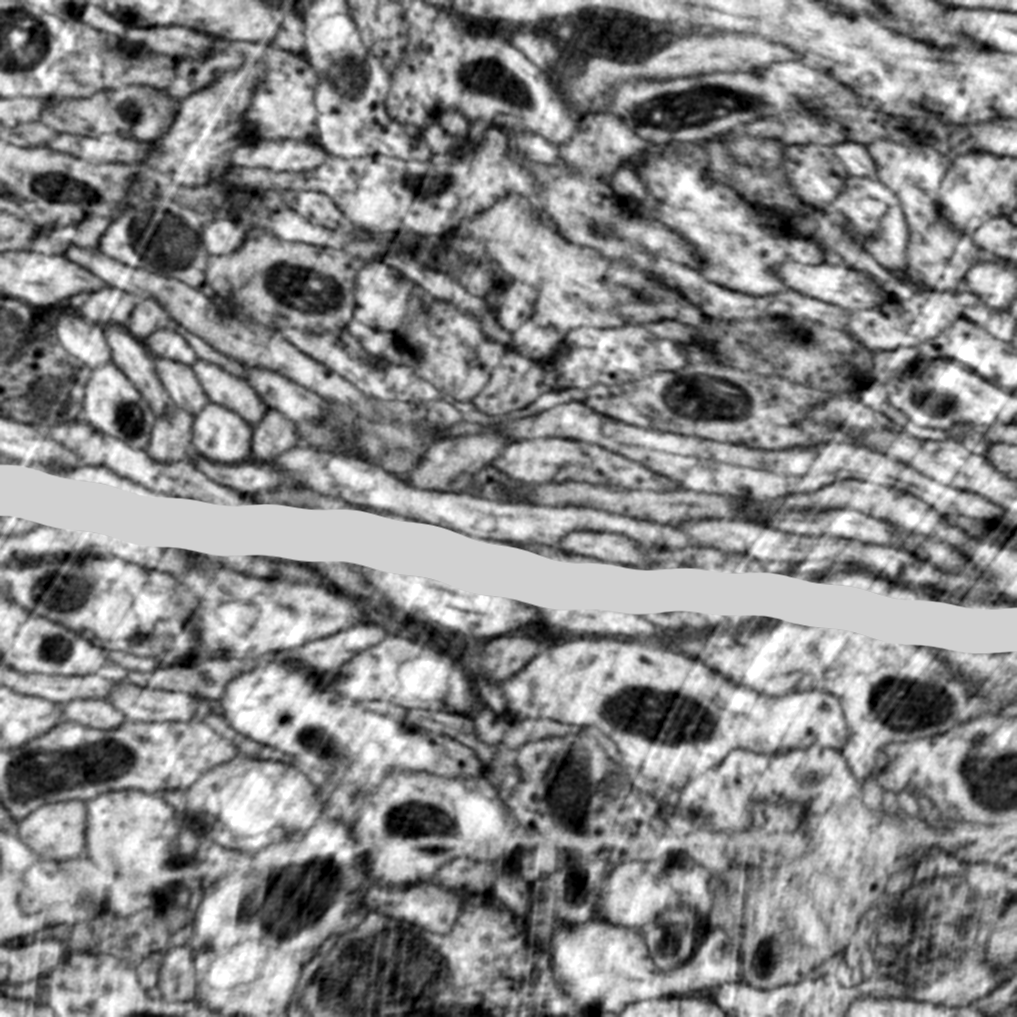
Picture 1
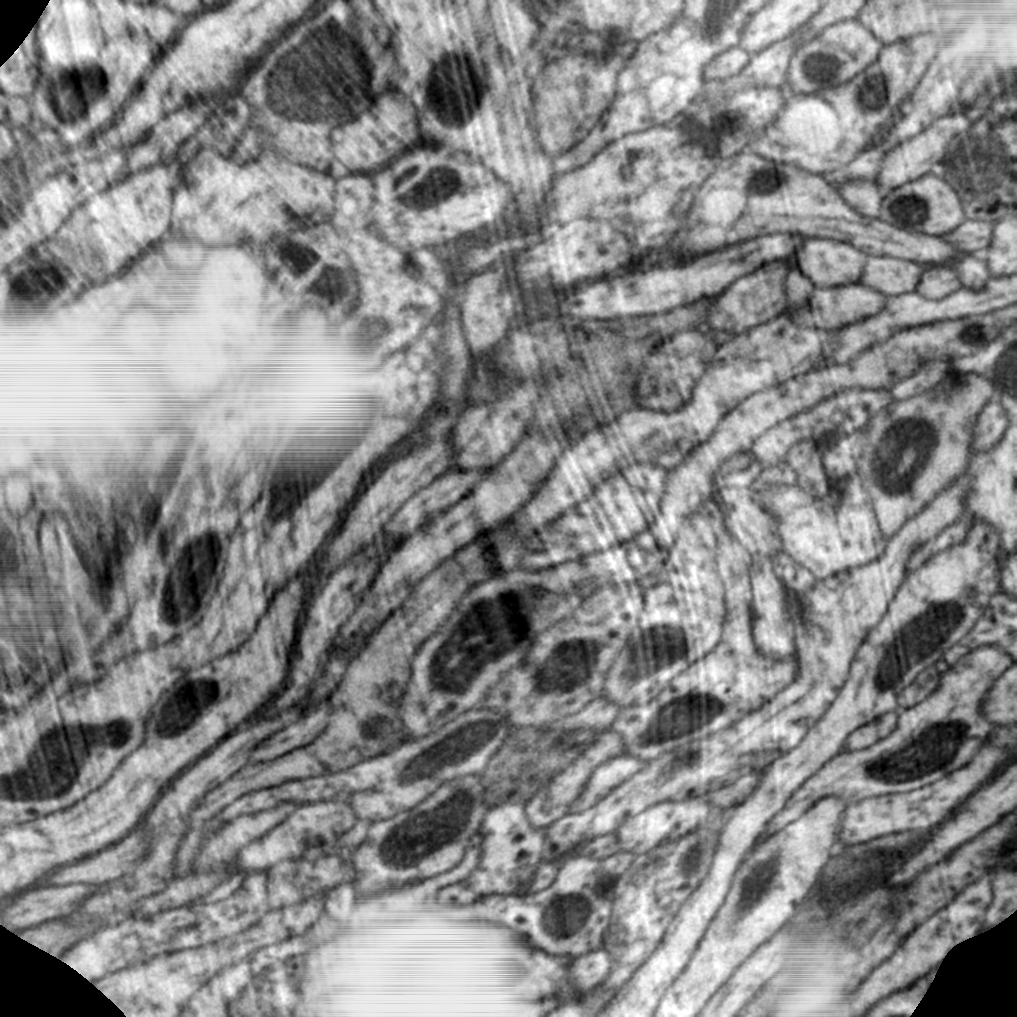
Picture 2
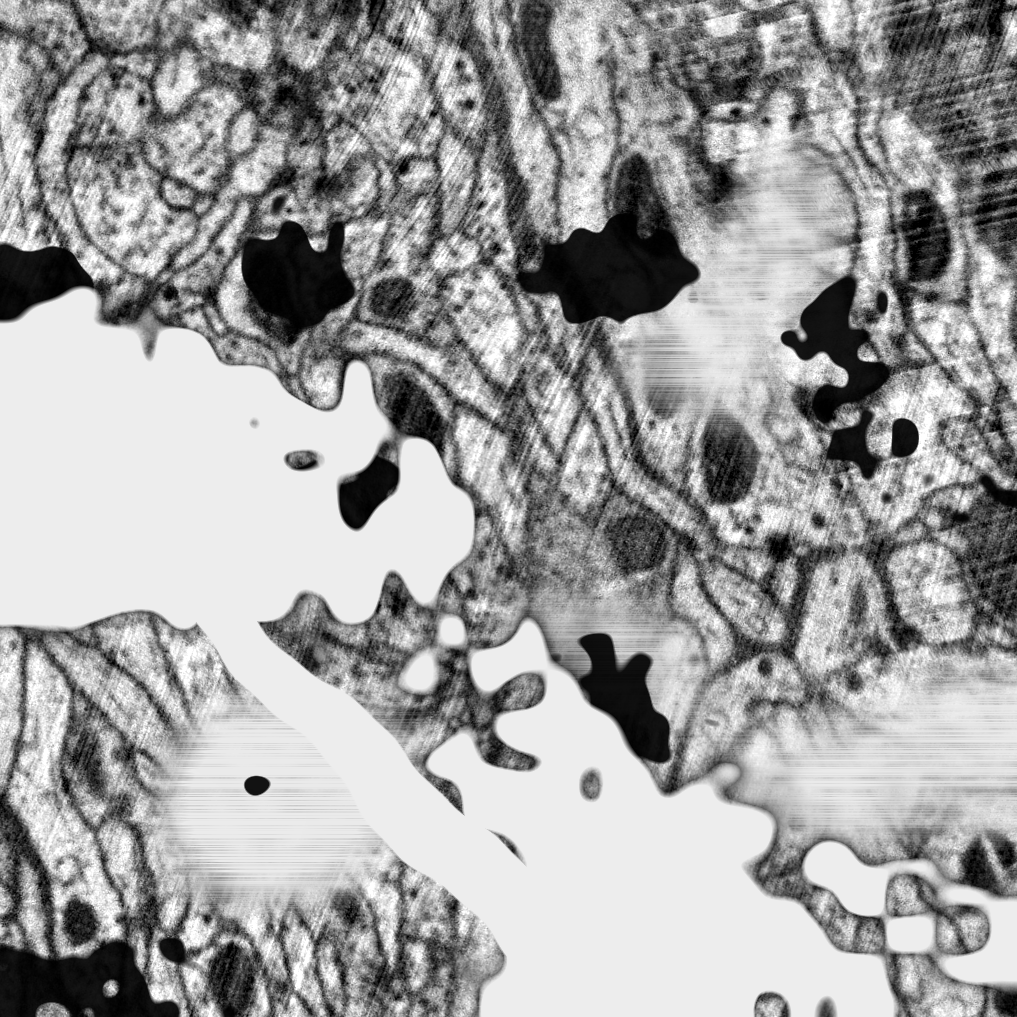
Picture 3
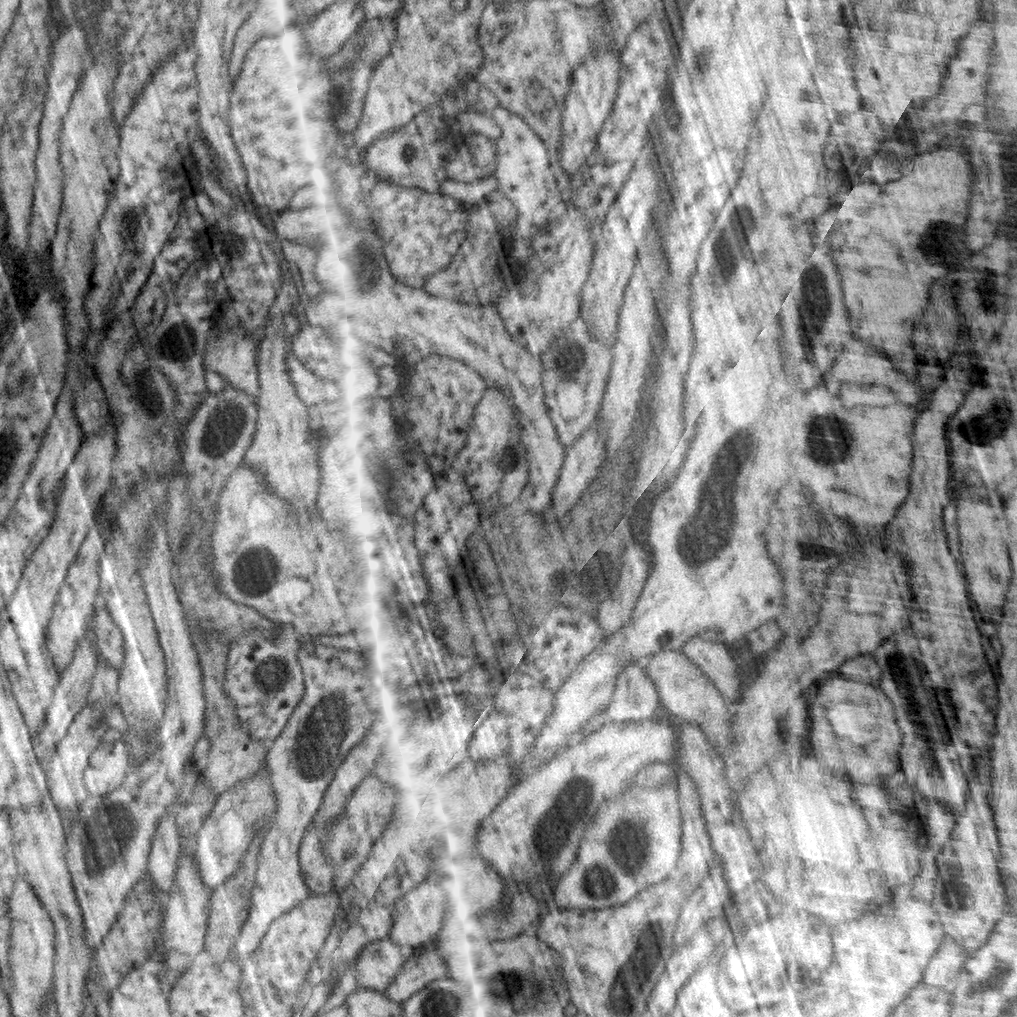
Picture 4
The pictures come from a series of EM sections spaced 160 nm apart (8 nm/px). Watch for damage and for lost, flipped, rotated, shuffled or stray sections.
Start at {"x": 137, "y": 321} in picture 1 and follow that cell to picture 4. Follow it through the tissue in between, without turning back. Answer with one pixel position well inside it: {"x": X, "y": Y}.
{"x": 373, "y": 1012}

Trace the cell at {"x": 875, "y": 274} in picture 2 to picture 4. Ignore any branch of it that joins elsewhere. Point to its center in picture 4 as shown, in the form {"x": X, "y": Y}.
{"x": 418, "y": 917}

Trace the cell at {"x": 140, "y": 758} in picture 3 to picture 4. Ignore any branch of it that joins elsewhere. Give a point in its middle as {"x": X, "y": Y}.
{"x": 110, "y": 641}

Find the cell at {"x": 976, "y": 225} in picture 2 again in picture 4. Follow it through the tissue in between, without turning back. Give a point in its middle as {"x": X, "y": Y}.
{"x": 417, "y": 973}

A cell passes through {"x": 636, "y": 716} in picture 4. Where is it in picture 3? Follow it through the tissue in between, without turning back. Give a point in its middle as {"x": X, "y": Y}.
{"x": 689, "y": 600}

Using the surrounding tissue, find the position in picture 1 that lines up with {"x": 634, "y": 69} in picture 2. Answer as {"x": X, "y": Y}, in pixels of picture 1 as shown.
{"x": 184, "y": 785}

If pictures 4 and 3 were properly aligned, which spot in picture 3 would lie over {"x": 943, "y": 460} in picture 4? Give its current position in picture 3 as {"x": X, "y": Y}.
{"x": 903, "y": 312}

